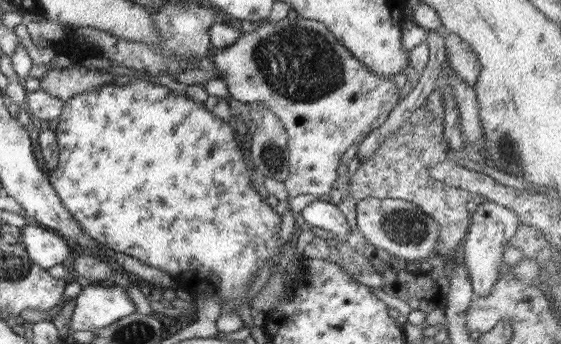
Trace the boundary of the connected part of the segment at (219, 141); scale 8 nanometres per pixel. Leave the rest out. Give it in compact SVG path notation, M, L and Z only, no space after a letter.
M145 78L135 79L123 86L105 84L93 91L73 96L73 99L65 102L55 134L59 145L59 164L55 170L50 171L49 180L61 202L81 228L103 248L128 254L147 266L168 272L181 284L180 293L189 299L195 300L197 295L207 295L217 299L223 308L232 310L227 305L228 300L236 300L238 304L245 301L248 298L246 292L263 262L271 259L276 261L282 253L284 248L280 247L278 238L281 215L275 211L272 203L265 201L255 187L252 187L251 175L254 170L245 164L242 144L235 140L235 129L229 123L215 117L204 105L187 96L174 94L167 86L151 83Z

